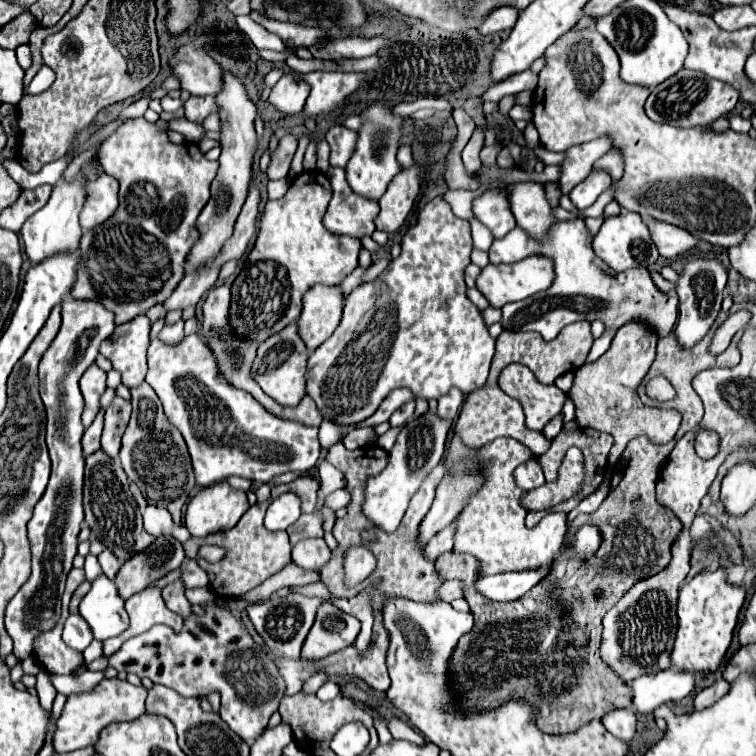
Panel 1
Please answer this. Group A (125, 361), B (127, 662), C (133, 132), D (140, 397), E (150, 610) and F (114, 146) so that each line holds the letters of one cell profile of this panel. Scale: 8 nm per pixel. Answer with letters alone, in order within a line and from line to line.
A
B
C F
D
E

